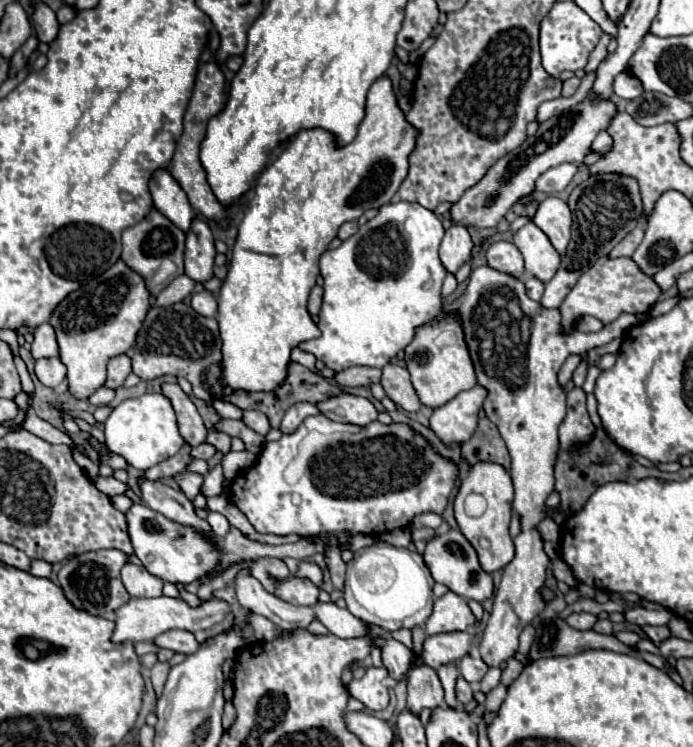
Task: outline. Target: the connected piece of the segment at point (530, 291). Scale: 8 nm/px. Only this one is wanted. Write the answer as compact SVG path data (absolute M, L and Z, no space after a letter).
M523 275L523 283L525 283L525 287L527 287L527 295L529 295L533 301L539 301L541 295L543 295L543 289L545 289L543 281L539 281L539 279L533 277L533 275Z

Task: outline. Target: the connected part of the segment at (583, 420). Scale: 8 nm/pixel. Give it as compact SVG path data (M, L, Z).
M573 387L567 393L567 417L559 427L559 441L563 449L569 449L573 443L585 443L591 439L595 425L589 419L585 405L585 391Z

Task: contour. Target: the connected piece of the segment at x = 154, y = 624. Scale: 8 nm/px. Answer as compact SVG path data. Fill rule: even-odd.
M155 597L155 599L129 599L123 607L115 611L115 631L111 635L113 643L141 643L141 641L153 641L157 635L171 631L171 629L183 629L183 631L205 631L211 629L215 623L221 623L231 613L231 607L225 601L211 599L203 601L201 607L191 609L181 599L171 597Z

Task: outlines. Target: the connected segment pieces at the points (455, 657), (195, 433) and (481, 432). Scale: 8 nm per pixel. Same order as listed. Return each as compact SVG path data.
M461 631L431 635L423 641L419 659L423 665L429 665L431 669L437 669L445 663L457 663L463 655L469 653L471 643L473 643L473 635Z
M163 383L161 385L161 393L171 401L175 413L177 413L177 425L179 425L179 433L185 439L185 443L189 445L201 445L207 441L207 429L201 421L201 415L197 411L197 407L193 405L193 401L181 391L181 387L177 383Z
M483 415L479 417L475 435L465 443L465 447L461 447L461 457L469 467L473 467L477 461L489 461L499 463L505 467L505 471L511 471L511 459L501 435L497 427Z

